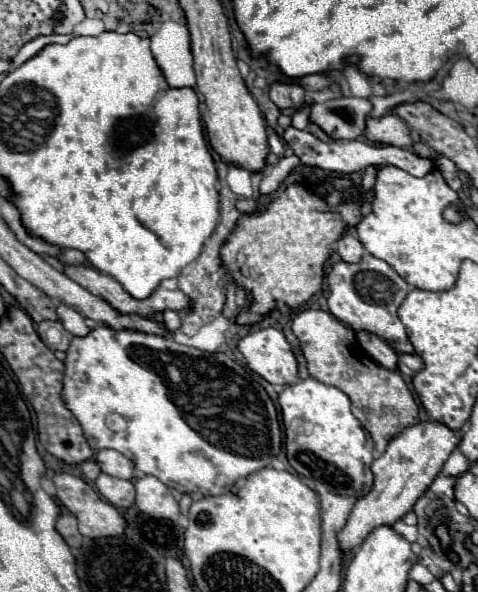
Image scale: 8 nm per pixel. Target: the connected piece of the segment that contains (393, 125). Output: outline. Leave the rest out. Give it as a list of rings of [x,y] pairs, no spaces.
[[[389,114],[389,116],[383,116],[383,118],[369,118],[367,138],[371,142],[393,144],[393,146],[399,146],[399,148],[409,148],[413,144],[409,126],[405,126],[405,122],[395,114]]]

